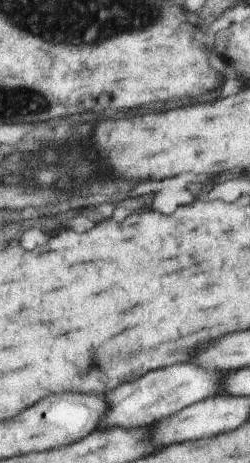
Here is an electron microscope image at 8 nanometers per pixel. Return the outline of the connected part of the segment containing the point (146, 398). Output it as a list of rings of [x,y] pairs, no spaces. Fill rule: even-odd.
[[[176,364],[168,368],[160,368],[154,372],[146,372],[146,376],[140,376],[138,380],[130,380],[110,392],[104,394],[104,400],[108,404],[108,410],[98,422],[98,428],[142,428],[148,426],[154,420],[160,420],[164,414],[170,416],[178,412],[182,406],[190,406],[198,400],[204,400],[206,396],[214,396],[220,382],[218,372],[200,370],[190,364]]]

